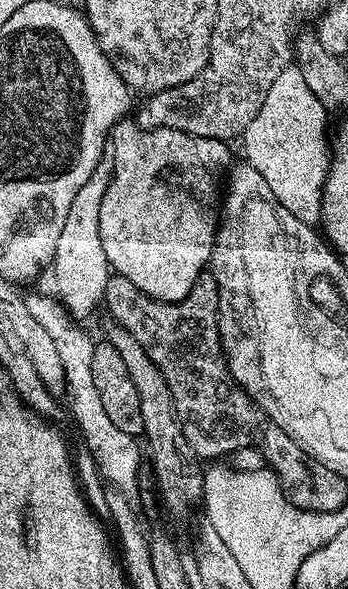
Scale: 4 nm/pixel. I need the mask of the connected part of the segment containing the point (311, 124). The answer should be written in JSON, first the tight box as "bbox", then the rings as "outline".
{"bbox":[240,65,330,225],"outline":[[[291,65],[282,70],[280,77],[276,77],[276,81],[272,81],[272,89],[268,89],[268,97],[264,97],[264,105],[260,105],[260,113],[256,113],[256,117],[252,117],[248,129],[242,132],[240,136],[242,151],[246,154],[243,155],[245,162],[250,163],[252,169],[256,169],[256,173],[260,173],[260,177],[264,177],[264,181],[270,190],[269,198],[282,205],[288,213],[292,213],[300,221],[311,225],[317,224],[322,214],[322,185],[330,168],[330,145],[328,142],[328,127],[326,131],[326,119],[328,119],[328,112],[320,105],[320,101],[316,101],[316,93],[312,93],[312,89],[308,89],[308,84],[304,81],[304,76],[300,74],[298,66]]]}

